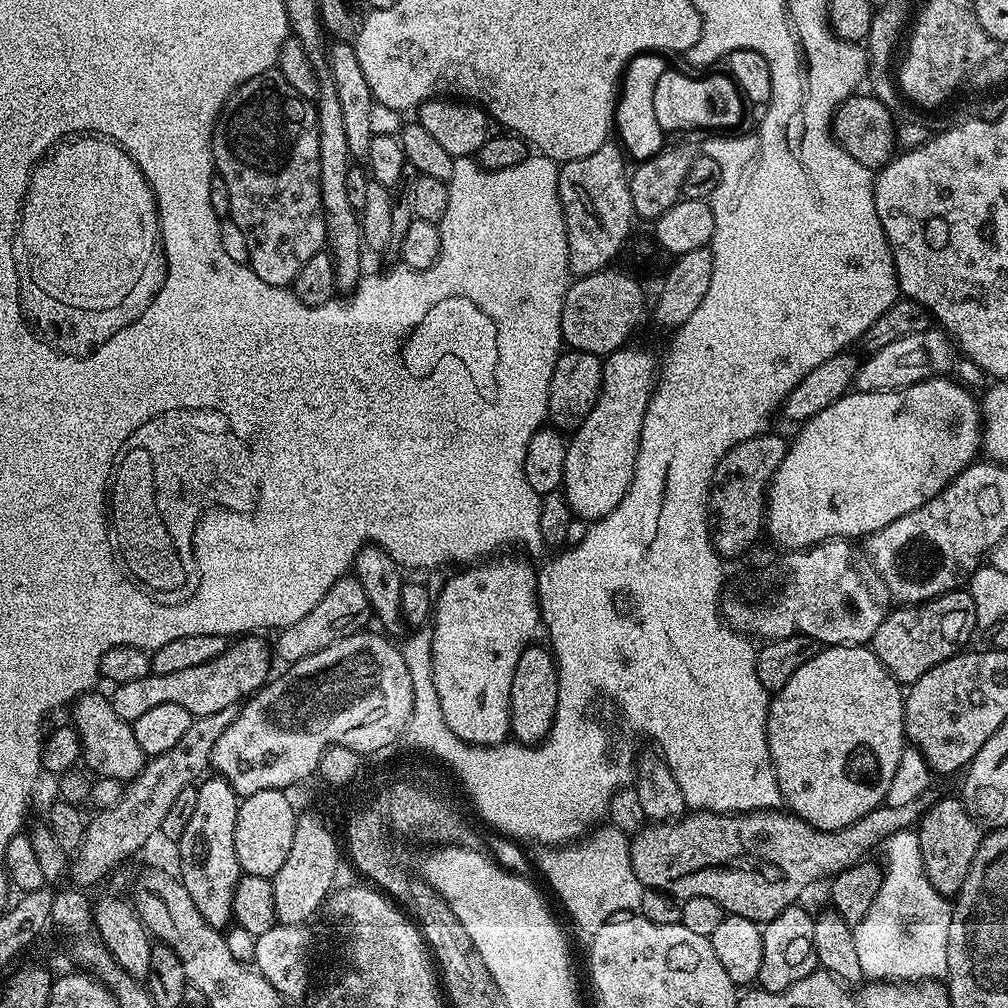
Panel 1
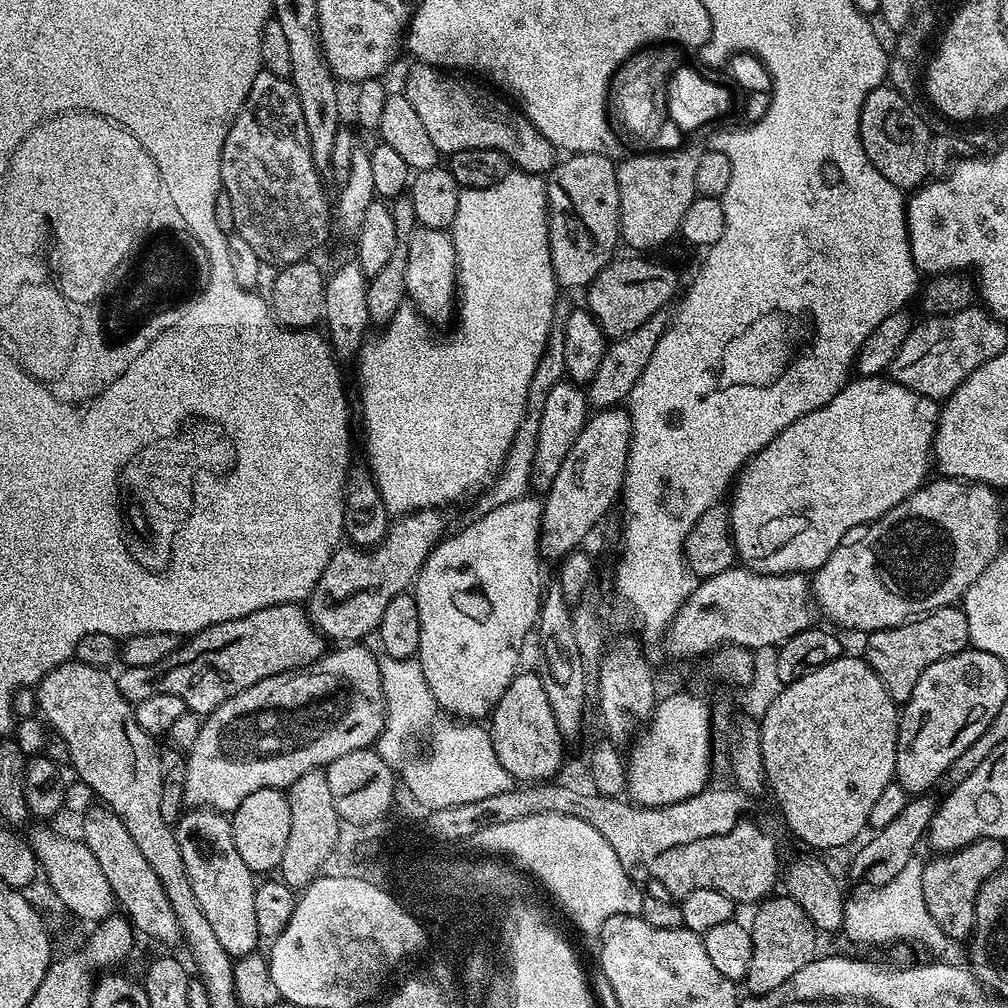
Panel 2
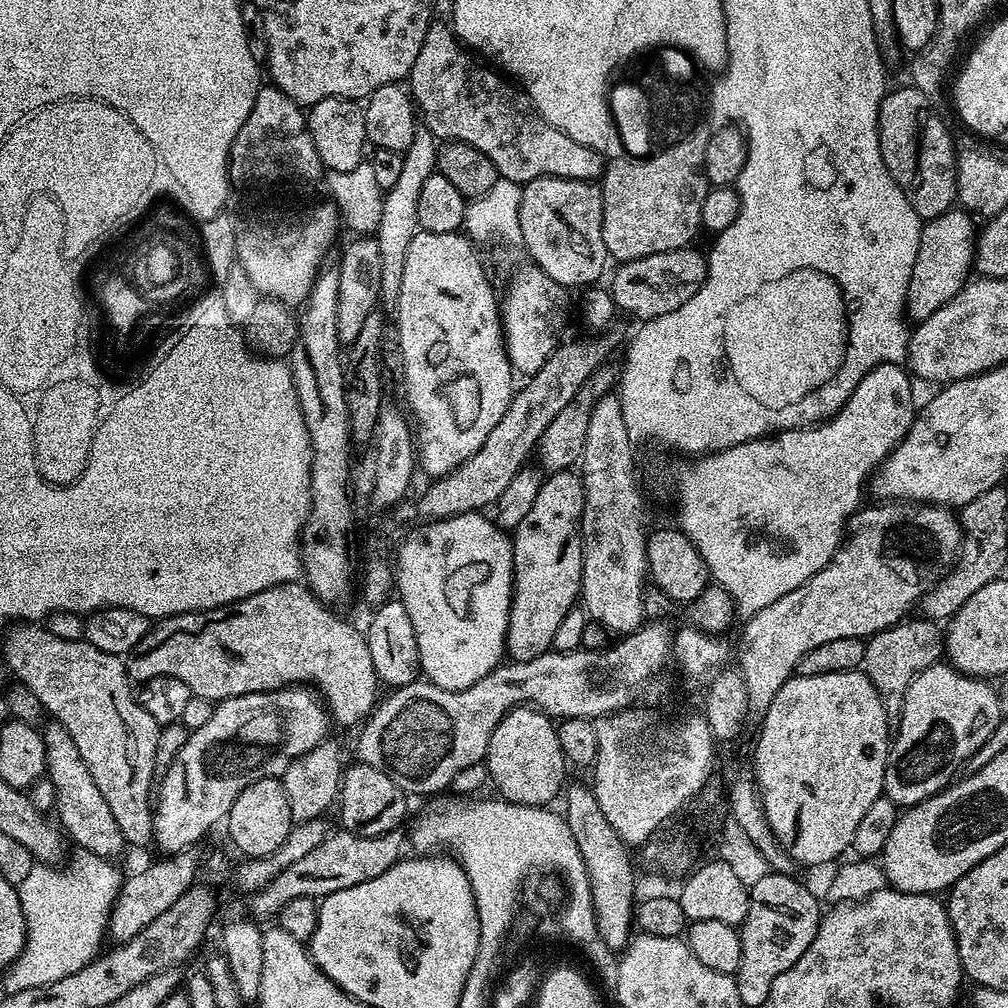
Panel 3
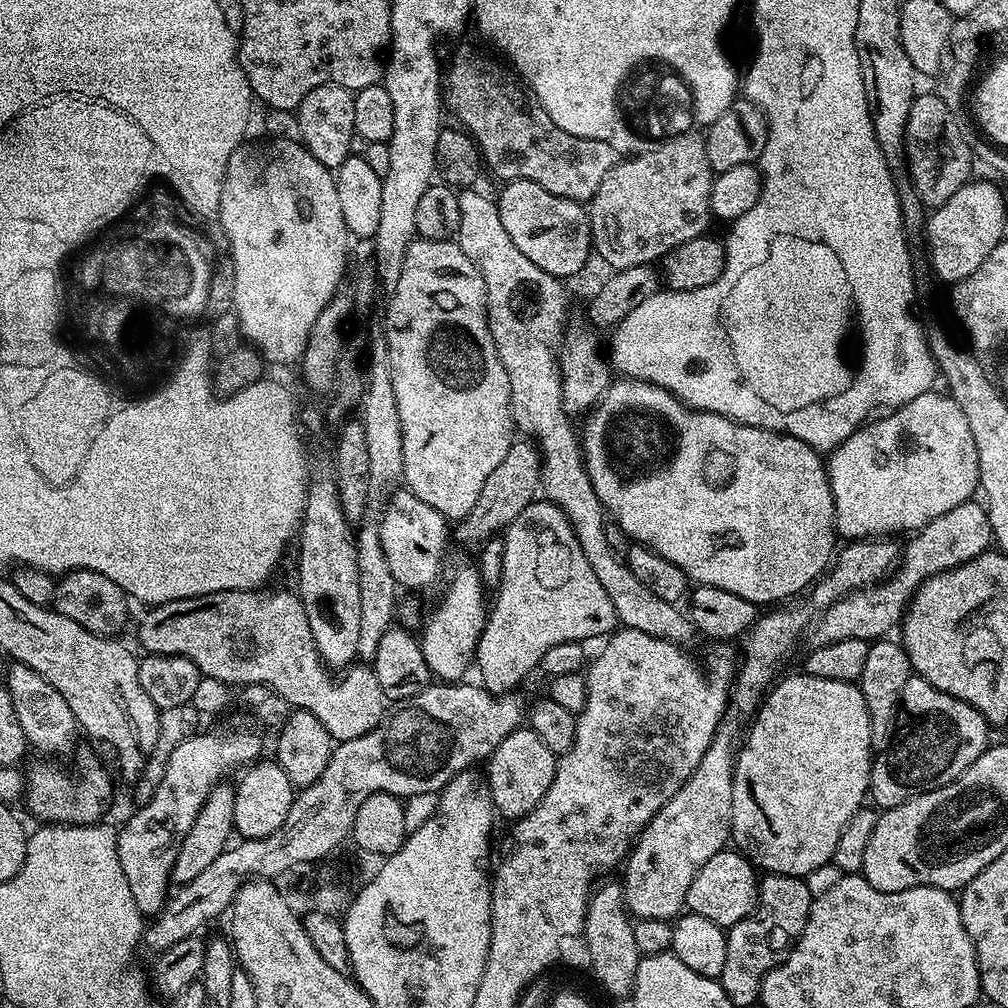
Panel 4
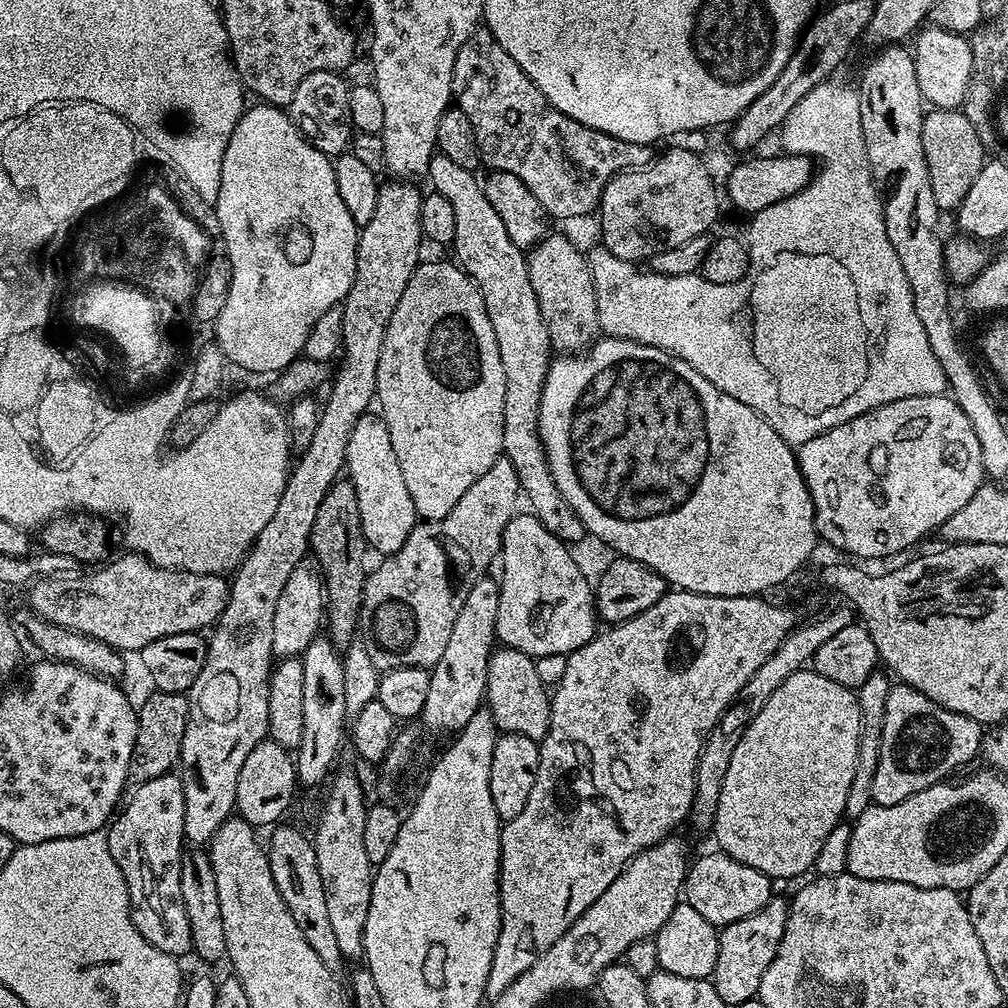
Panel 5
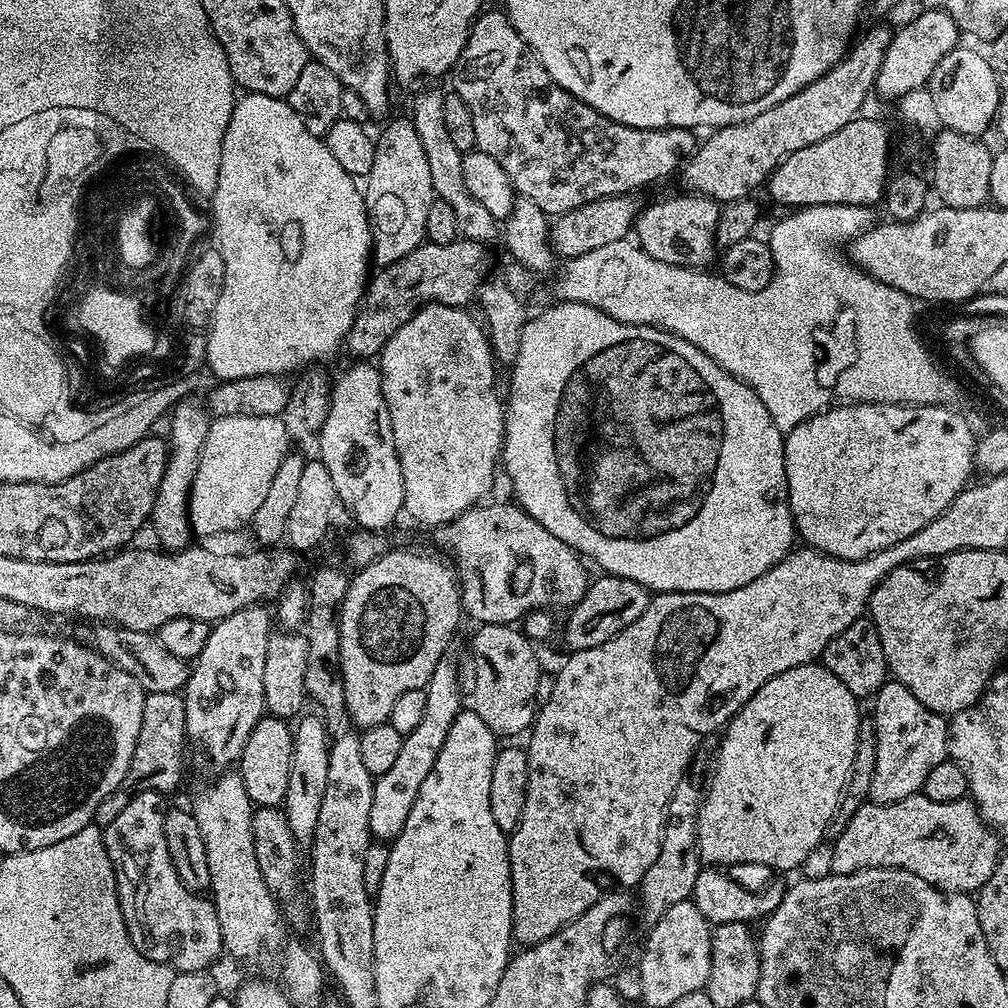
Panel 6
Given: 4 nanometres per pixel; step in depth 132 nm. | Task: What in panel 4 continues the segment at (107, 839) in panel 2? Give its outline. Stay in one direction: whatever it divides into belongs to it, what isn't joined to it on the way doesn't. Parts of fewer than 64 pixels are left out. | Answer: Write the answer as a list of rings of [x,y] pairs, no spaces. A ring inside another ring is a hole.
[[[19,662],[7,665],[6,687],[14,702],[14,714],[18,714],[18,723],[22,726],[22,734],[28,739],[29,745],[33,749],[37,748],[45,757],[64,758],[60,756],[66,755],[71,750],[72,743],[75,742],[76,736],[78,737],[78,725],[70,706],[66,706],[66,698],[62,698],[62,694],[58,694],[58,690],[54,690],[54,686],[50,686],[50,682],[42,678],[42,674],[30,670],[30,666]]]

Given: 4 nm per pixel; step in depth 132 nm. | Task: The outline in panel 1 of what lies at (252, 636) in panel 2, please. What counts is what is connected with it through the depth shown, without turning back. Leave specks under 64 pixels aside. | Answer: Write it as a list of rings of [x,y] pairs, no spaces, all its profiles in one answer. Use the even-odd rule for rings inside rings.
[[[248,634],[235,642],[229,643],[228,649],[218,658],[206,662],[202,666],[192,666],[190,670],[178,670],[175,674],[149,674],[146,678],[138,678],[134,682],[115,685],[111,689],[110,699],[118,718],[134,721],[142,718],[146,710],[154,706],[182,706],[193,718],[206,714],[218,714],[218,710],[226,710],[241,702],[264,687],[269,679],[268,659],[274,656],[270,644],[256,634]]]

